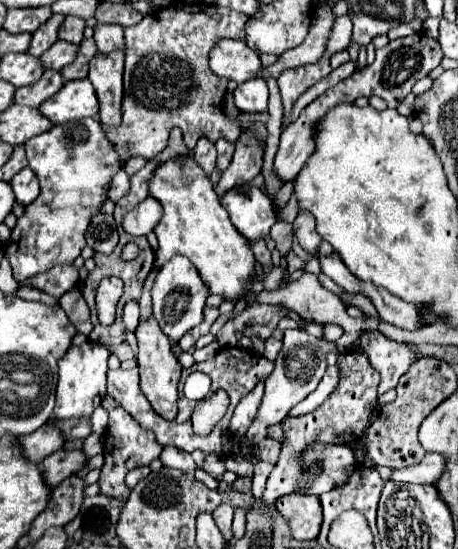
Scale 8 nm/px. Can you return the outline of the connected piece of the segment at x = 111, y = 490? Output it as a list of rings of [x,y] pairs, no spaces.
[[[104,397],[102,401],[104,409],[110,413],[110,423],[108,423],[108,441],[104,443],[104,467],[102,467],[102,475],[100,475],[100,493],[110,495],[110,497],[120,497],[128,491],[124,477],[130,469],[140,467],[140,465],[150,465],[154,459],[160,457],[162,447],[158,445],[156,437],[152,431],[142,429],[140,423],[126,413],[120,405],[116,405],[116,401],[112,401],[112,397]]]

